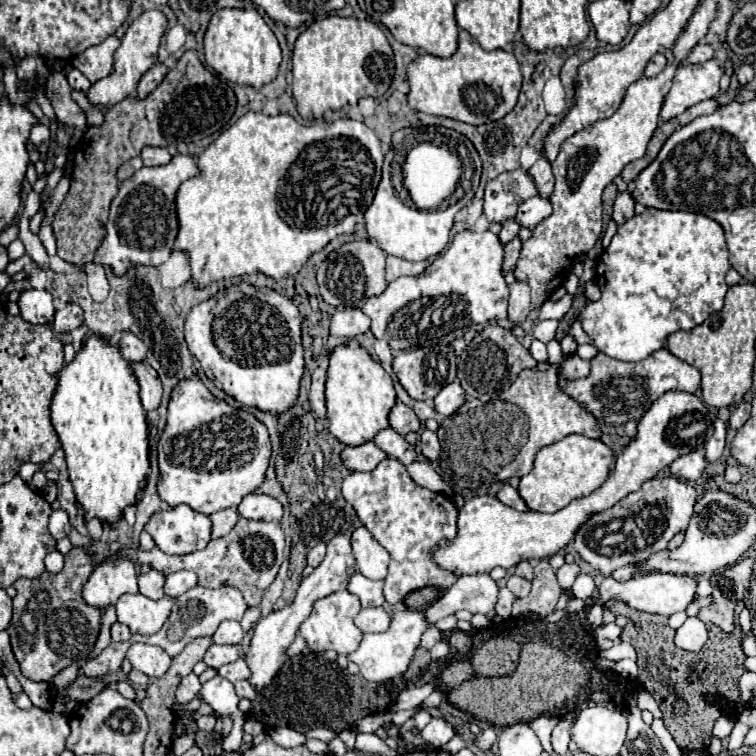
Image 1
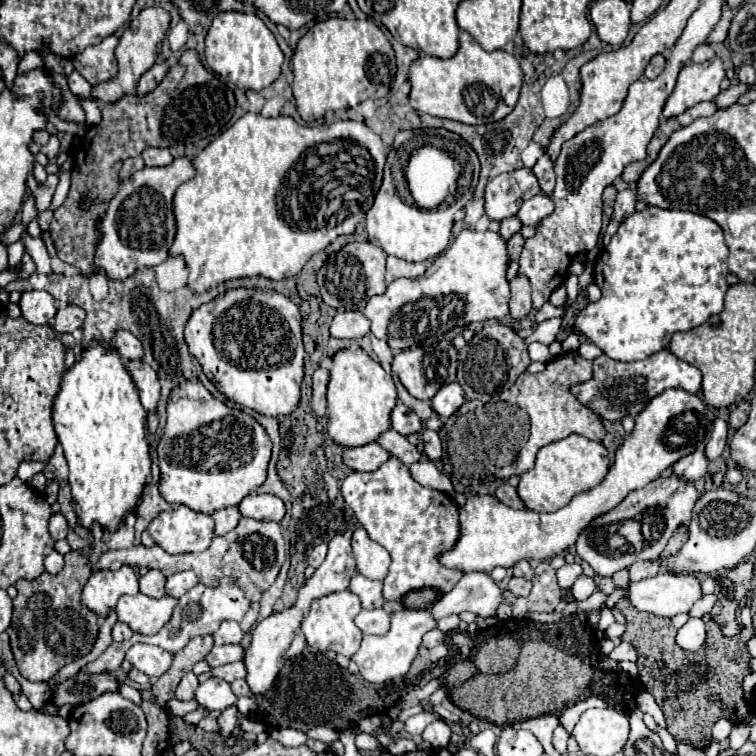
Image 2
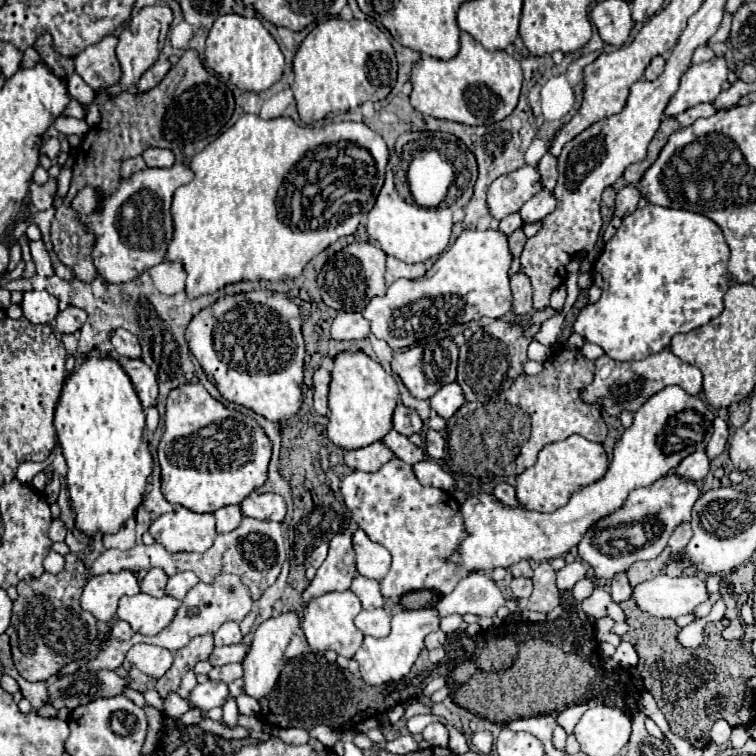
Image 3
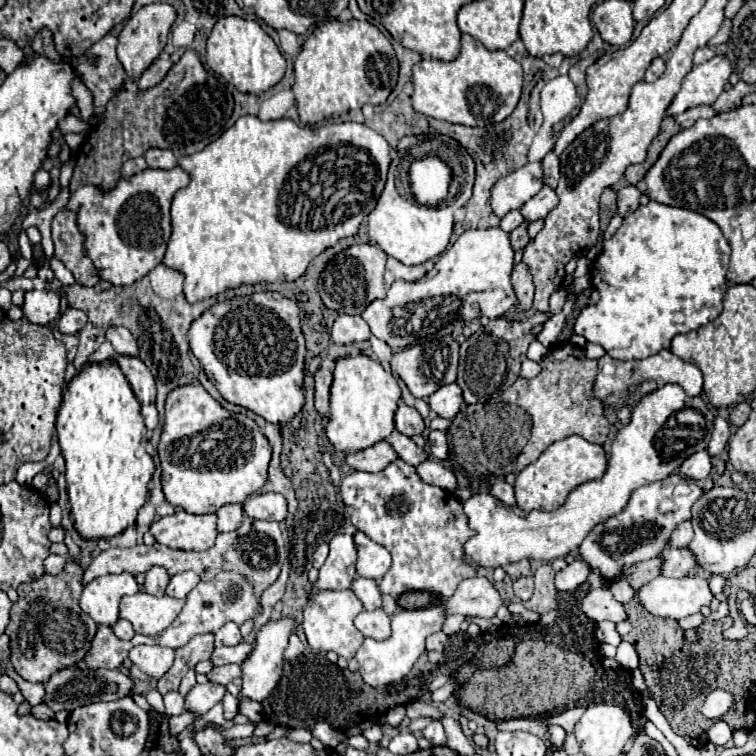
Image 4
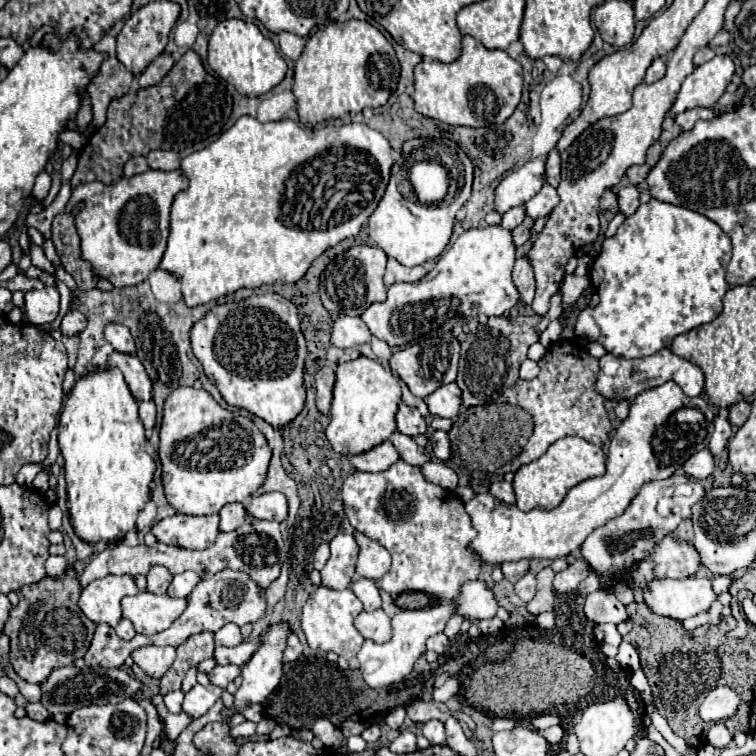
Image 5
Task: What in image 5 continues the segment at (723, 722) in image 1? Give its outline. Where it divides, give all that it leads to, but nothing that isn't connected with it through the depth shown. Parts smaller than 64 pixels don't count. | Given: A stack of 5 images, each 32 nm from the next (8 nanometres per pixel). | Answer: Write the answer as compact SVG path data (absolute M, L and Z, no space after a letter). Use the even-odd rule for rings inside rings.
M714 724L708 732L708 742L716 748L716 750L722 750L726 748L730 742L732 742L732 736L730 732L724 728L724 724Z

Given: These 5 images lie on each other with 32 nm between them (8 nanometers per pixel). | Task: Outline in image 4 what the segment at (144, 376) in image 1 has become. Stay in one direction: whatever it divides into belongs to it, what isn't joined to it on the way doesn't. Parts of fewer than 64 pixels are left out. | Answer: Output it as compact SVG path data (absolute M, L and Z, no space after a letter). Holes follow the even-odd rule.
M116 354L114 358L110 358L110 362L118 364L120 370L124 372L134 396L142 402L142 404L148 404L148 402L154 402L156 398L156 384L152 380L152 374L148 372L148 368L144 366L144 362L136 356L122 356L122 354Z

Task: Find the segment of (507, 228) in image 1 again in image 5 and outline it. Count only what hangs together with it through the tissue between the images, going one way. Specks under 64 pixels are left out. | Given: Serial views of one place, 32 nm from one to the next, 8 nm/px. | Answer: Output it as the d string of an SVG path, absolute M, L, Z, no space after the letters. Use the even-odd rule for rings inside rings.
M514 206L506 214L502 214L502 226L508 230L514 230L522 220L526 218L526 208L524 206Z

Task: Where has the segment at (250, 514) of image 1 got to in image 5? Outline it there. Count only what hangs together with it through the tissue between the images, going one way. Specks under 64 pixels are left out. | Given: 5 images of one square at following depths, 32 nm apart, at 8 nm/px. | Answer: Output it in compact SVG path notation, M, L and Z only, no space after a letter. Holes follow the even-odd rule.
M266 492L262 496L250 498L246 508L248 508L248 514L260 520L284 522L288 516L288 500L282 492Z

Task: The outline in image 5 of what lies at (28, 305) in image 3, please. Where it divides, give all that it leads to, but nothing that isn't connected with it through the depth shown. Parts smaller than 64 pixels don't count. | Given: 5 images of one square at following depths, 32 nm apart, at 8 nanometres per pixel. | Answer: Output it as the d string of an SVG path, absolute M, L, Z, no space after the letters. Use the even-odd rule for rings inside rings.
M48 278L42 280L44 286L38 290L26 292L26 304L24 304L24 314L32 324L48 324L54 322L60 310L60 294L56 288L56 280Z

